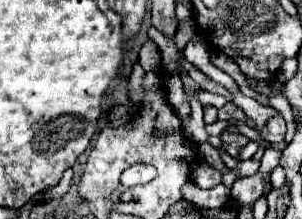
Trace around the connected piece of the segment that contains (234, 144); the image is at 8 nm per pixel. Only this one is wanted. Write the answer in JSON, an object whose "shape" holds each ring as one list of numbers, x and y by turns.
{"shape":[[222,132,222,144,226,144,226,146,224,146,224,150,226,150,230,156,238,156,240,148,242,148,242,146,246,146,248,142,250,142,250,140,248,140,246,136,242,136,242,134]]}

